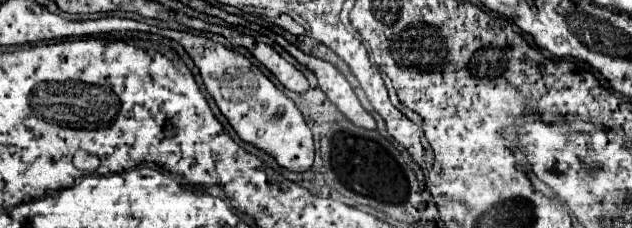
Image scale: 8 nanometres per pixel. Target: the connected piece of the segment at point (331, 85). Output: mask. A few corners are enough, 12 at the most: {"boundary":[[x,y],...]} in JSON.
{"boundary":[[275,42],[315,72],[321,90],[353,124],[375,128],[351,84],[331,62]]}

